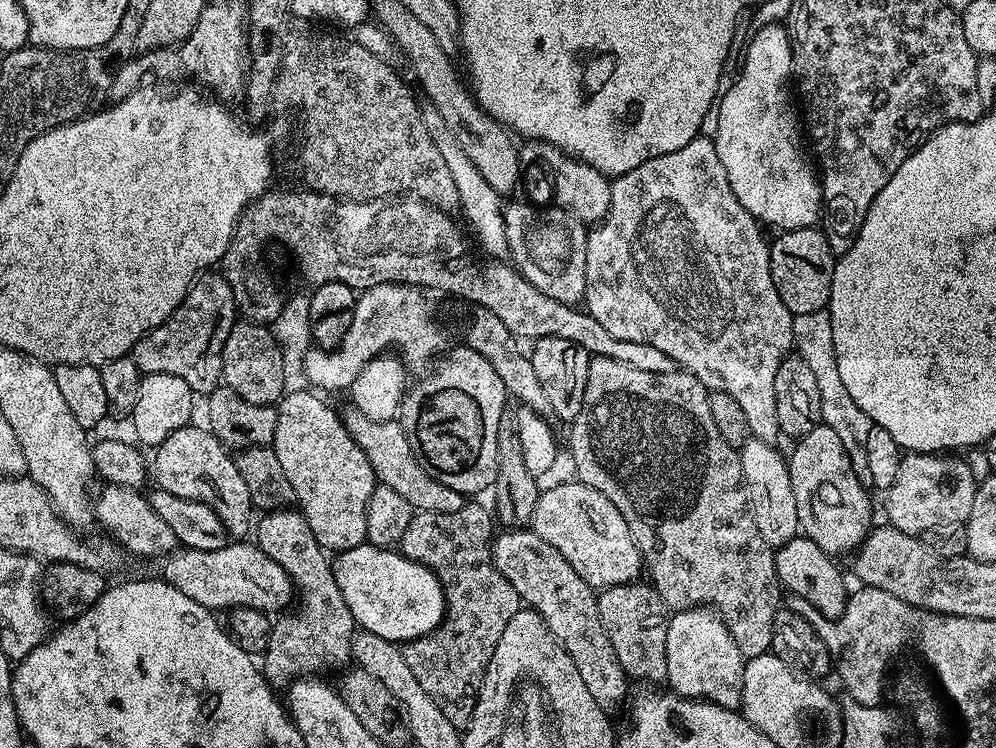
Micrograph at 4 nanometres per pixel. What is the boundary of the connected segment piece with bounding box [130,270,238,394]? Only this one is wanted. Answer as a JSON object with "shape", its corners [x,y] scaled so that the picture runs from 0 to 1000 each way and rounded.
{"shape":[[[206,362],[194,374],[189,392],[185,394],[185,402],[161,434],[146,444],[145,451],[134,463],[132,479],[143,500],[175,500],[175,505],[183,505],[183,511],[187,511],[194,525],[208,527],[222,512],[223,463],[227,463],[227,452],[238,428],[237,400],[227,372],[220,362]]]}

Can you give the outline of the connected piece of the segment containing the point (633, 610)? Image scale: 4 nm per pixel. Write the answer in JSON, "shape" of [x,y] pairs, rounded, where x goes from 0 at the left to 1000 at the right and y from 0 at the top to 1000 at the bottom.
{"shape":[[[651,778],[621,781],[605,787],[599,795],[600,821],[604,838],[612,853],[620,882],[630,905],[636,910],[647,909],[648,916],[663,917],[670,910],[669,896],[669,842],[673,828],[673,814]]]}

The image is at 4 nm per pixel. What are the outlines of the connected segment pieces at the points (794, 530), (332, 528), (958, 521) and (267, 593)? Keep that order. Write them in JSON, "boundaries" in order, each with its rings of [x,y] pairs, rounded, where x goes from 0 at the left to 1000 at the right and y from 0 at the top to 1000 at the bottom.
{"boundaries":[[[[752,586],[741,600],[745,618],[747,655],[751,660],[751,678],[761,703],[761,714],[777,735],[784,733],[793,719],[803,711],[801,676],[797,676],[797,650],[793,650],[793,628],[788,606],[782,604],[779,594],[770,594],[758,586]]],[[[289,521],[281,531],[280,540],[276,541],[277,568],[271,598],[275,602],[275,607],[279,607],[283,634],[287,634],[287,644],[291,644],[295,655],[296,672],[300,683],[305,686],[307,698],[311,698],[311,709],[315,709],[315,719],[319,719],[322,733],[330,739],[340,741],[368,723],[369,672],[380,643],[371,623],[371,612],[367,612],[367,607],[355,591],[355,586],[351,586],[342,552],[340,549],[337,552],[327,536],[320,535],[325,532],[316,523],[308,523]]],[[[914,604],[905,608],[902,634],[896,648],[890,655],[892,663],[891,699],[915,717],[927,718],[929,711],[942,709],[950,703],[967,706],[974,693],[974,680],[978,676],[978,660],[982,636],[968,615],[959,615],[956,607],[933,607],[931,604]]],[[[230,725],[223,730],[223,735],[210,738],[181,730],[164,745],[160,754],[160,769],[166,778],[174,781],[187,794],[187,799],[195,799],[195,805],[210,816],[258,813],[272,820],[273,813],[288,814],[295,802],[293,775],[287,762],[283,762],[283,757],[279,757],[279,751],[275,751],[275,746],[267,742],[255,725]]]]}

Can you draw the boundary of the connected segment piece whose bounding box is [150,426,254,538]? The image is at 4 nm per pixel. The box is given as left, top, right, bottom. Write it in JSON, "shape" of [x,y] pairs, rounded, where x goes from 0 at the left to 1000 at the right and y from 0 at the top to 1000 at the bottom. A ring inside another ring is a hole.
{"shape":[[[190,570],[175,575],[171,586],[167,586],[156,599],[154,610],[157,611],[152,611],[151,615],[152,640],[157,652],[167,655],[171,660],[179,660],[179,666],[187,666],[211,676],[211,682],[219,687],[223,703],[227,703],[227,709],[234,718],[248,718],[245,715],[248,711],[250,715],[255,701],[251,655],[247,655],[247,644],[243,644],[243,634],[239,634],[239,623],[230,600],[226,599],[220,586],[214,583],[208,571],[197,571]]]}

